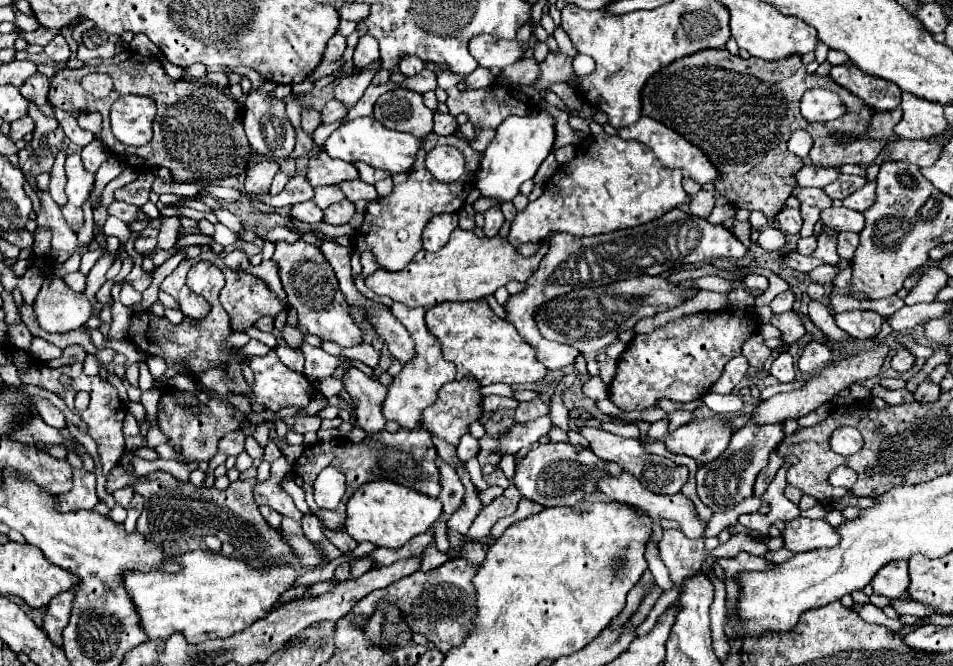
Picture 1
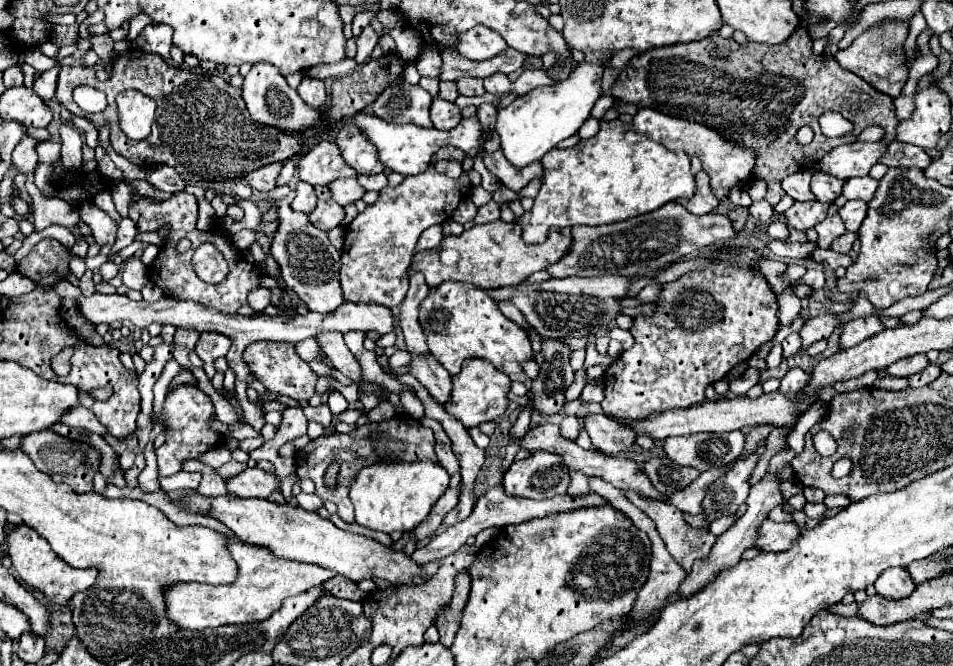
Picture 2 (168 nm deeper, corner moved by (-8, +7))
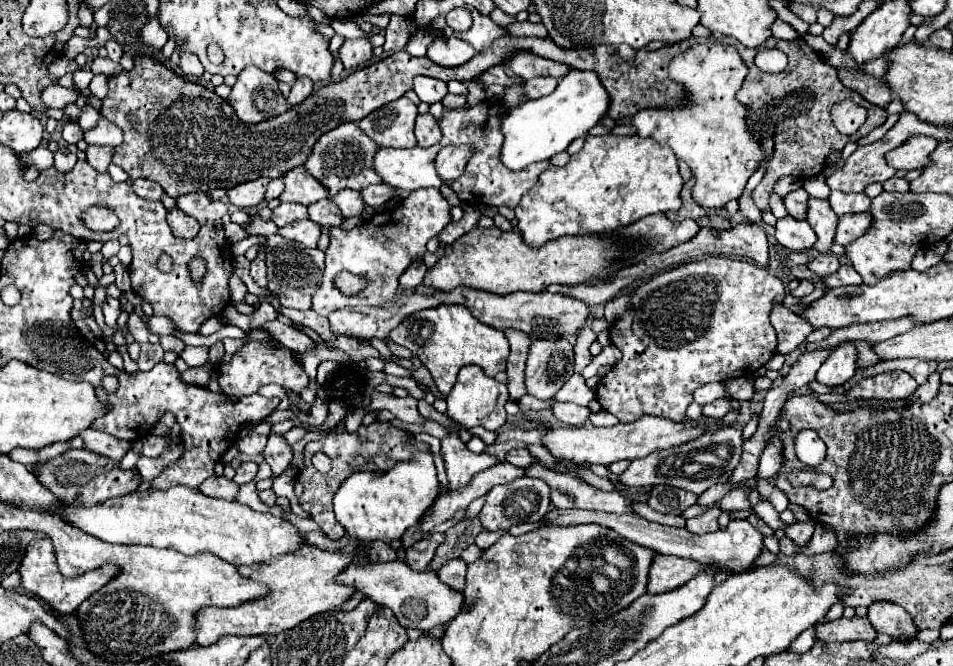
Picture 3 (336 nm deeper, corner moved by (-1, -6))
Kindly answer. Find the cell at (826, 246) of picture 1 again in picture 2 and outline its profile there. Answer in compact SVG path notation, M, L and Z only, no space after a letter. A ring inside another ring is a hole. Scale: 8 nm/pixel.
M830 205L826 219L824 219L822 223L818 223L814 229L818 231L818 241L816 241L818 247L830 249L832 241L834 241L836 237L840 237L840 235L846 233L844 221L842 221L840 215L838 215L838 207L836 207L836 205Z

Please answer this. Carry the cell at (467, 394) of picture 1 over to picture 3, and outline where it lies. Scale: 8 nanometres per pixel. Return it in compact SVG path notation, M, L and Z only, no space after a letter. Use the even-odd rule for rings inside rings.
M463 366L459 370L457 382L447 396L447 416L465 428L483 426L487 430L499 430L505 424L505 402L509 400L507 386L497 382L495 378L485 376L485 372L477 366Z

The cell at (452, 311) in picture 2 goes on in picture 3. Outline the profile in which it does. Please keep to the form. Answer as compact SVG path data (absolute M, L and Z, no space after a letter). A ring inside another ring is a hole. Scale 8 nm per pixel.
M437 306L429 310L421 310L417 314L411 314L405 318L397 328L391 330L389 338L405 348L411 350L415 358L427 366L431 372L439 392L449 394L449 390L455 384L457 372L467 366L475 364L485 370L491 378L495 378L499 372L505 370L507 366L507 356L509 356L509 342L503 332L481 324L465 306Z

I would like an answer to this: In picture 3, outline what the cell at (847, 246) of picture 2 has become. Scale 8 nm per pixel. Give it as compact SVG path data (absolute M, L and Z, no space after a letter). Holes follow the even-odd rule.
M819 254L817 258L813 258L807 268L811 272L815 272L819 278L825 278L829 274L835 274L839 270L839 258L835 254Z

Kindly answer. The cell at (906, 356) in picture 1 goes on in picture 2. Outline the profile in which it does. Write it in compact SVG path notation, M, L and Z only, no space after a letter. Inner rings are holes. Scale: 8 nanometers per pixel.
M916 355L916 357L906 357L896 361L896 365L890 365L886 371L894 377L910 377L914 373L920 373L928 365L926 355Z

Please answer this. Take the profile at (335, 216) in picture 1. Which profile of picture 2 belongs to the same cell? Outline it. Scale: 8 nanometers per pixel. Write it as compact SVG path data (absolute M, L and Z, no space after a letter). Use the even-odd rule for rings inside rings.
M332 199L318 201L316 209L310 215L310 221L312 221L312 225L316 225L322 231L330 231L344 221L344 207L336 205L336 201L332 201Z

